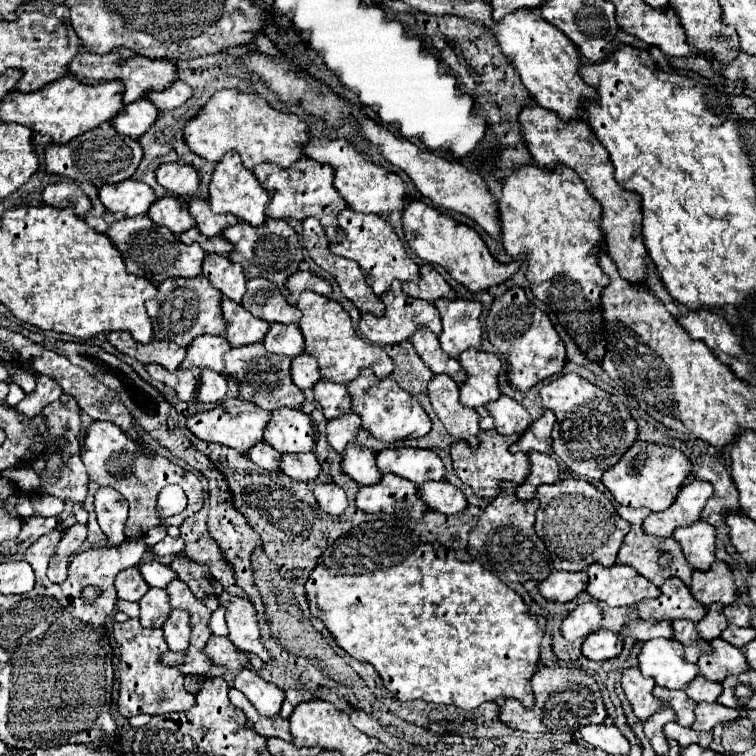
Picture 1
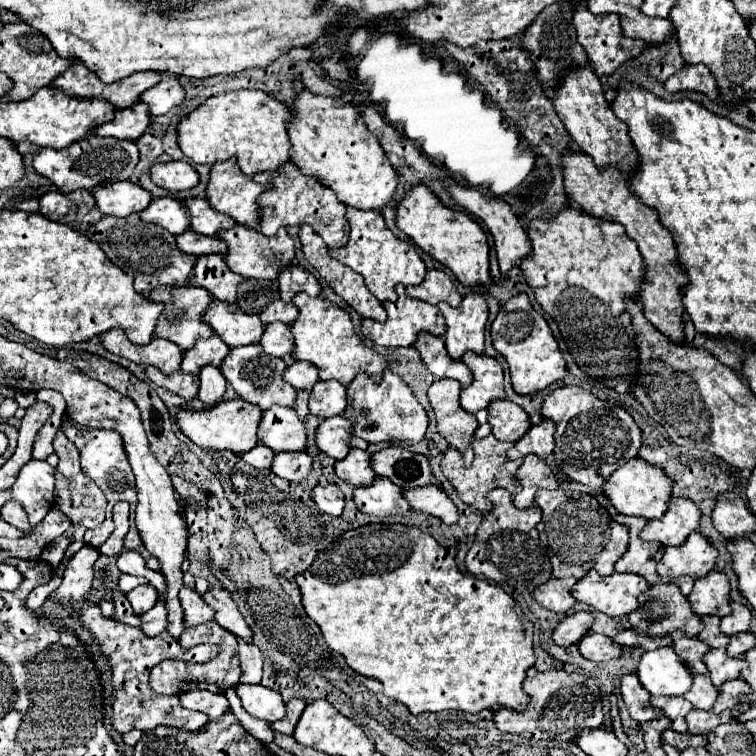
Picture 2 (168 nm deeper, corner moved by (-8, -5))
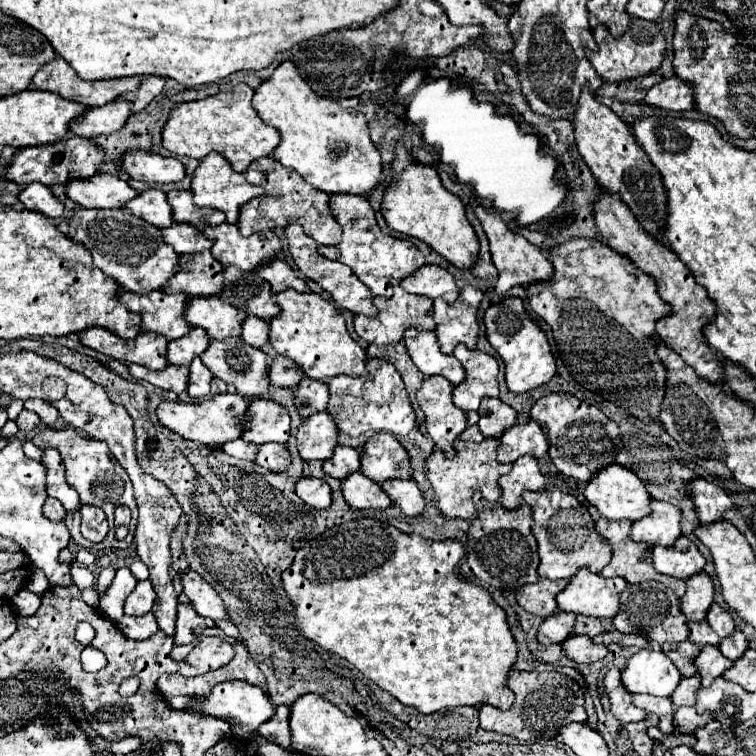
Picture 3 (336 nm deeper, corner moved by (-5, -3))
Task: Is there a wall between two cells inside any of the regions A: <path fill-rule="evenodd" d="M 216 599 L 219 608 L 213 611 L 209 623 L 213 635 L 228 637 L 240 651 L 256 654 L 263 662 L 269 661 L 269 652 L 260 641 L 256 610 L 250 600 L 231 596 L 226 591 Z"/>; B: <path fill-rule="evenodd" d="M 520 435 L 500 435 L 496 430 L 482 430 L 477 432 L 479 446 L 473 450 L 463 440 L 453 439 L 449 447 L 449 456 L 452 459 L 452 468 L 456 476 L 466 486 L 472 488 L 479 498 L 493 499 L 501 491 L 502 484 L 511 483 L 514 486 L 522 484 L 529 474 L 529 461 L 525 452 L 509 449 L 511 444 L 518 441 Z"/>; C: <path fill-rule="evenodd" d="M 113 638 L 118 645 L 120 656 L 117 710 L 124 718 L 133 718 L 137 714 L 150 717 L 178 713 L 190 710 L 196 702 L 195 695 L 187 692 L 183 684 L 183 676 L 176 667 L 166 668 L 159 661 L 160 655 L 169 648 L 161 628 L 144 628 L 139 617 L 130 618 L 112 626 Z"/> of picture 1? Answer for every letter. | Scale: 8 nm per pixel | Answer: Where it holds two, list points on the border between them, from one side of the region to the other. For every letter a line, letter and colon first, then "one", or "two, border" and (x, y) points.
A: two, border (219, 607), (221, 606), (224, 609), (224, 623), (228, 629), (228, 636)
B: one
C: one

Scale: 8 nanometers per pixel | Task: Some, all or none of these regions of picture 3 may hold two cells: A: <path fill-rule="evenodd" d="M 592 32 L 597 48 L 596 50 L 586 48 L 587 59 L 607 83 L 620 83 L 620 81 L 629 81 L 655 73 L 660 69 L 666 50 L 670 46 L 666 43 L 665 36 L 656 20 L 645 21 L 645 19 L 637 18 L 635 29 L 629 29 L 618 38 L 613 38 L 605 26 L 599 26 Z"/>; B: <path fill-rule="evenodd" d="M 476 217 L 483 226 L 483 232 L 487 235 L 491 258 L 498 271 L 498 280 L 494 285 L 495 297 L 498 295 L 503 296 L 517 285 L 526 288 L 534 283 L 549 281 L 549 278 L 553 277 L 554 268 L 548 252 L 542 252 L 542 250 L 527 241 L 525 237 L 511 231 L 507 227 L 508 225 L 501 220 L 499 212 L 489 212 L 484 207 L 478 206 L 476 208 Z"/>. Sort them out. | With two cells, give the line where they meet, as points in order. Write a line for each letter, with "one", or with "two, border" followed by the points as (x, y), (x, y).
A: one
B: one

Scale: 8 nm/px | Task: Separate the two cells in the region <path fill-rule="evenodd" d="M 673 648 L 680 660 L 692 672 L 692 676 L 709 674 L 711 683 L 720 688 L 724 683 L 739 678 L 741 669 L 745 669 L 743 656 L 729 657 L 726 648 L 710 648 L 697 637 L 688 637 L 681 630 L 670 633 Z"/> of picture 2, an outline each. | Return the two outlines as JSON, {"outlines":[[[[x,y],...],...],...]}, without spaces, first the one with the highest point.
{"outlines":[[[[681,630],[670,633],[669,637],[673,639],[673,648],[676,650],[676,654],[679,655],[681,661],[684,661],[688,670],[692,672],[692,676],[707,674],[703,658],[705,653],[711,649],[709,645],[700,641],[698,636],[688,637]]],[[[724,647],[711,648],[705,653],[703,660],[711,683],[717,688],[739,678],[741,669],[745,669],[746,666],[743,656],[729,657]]]]}

